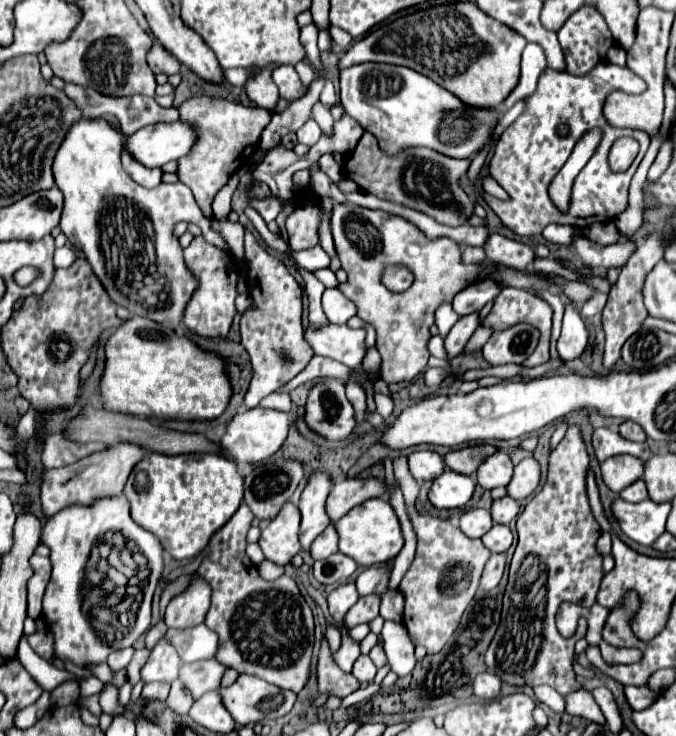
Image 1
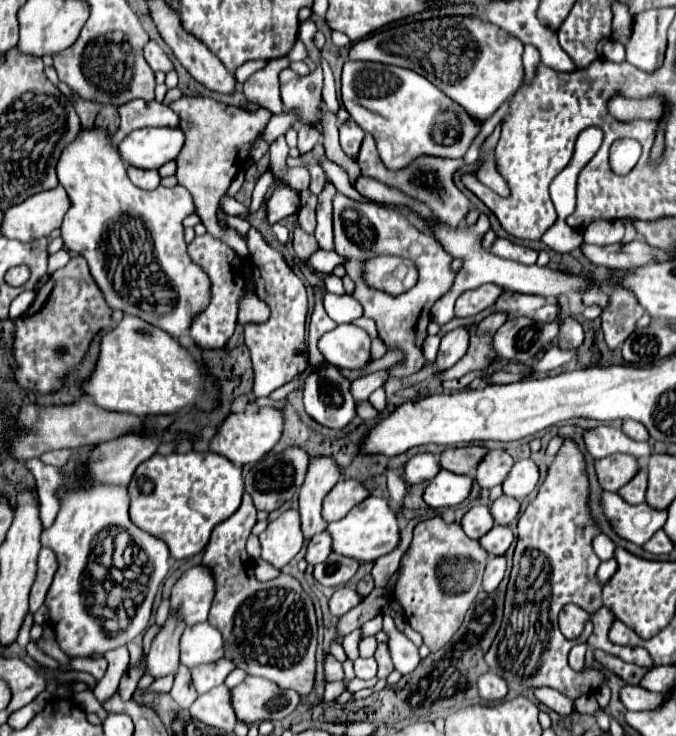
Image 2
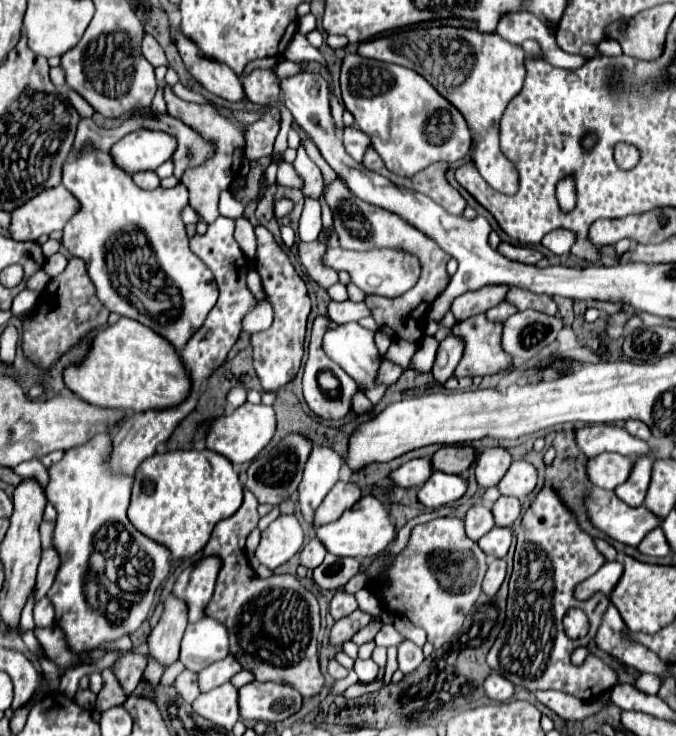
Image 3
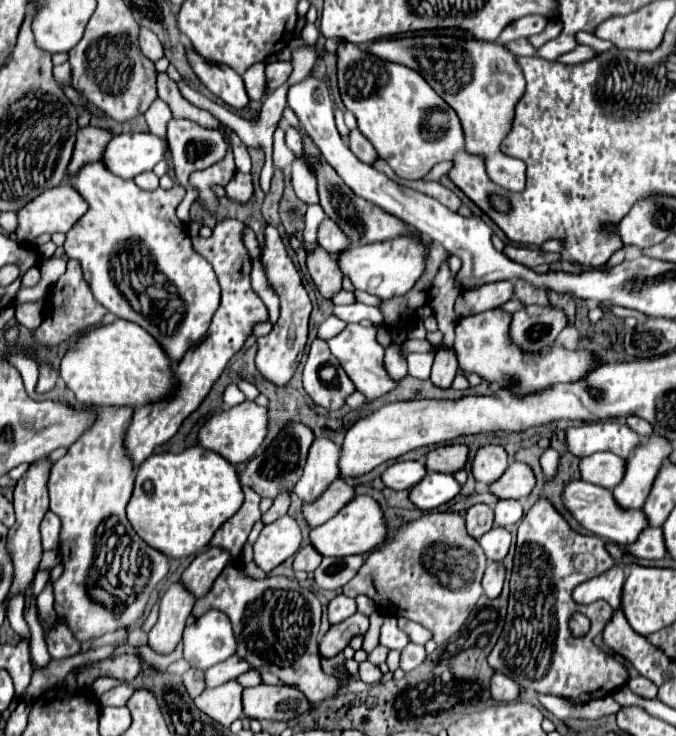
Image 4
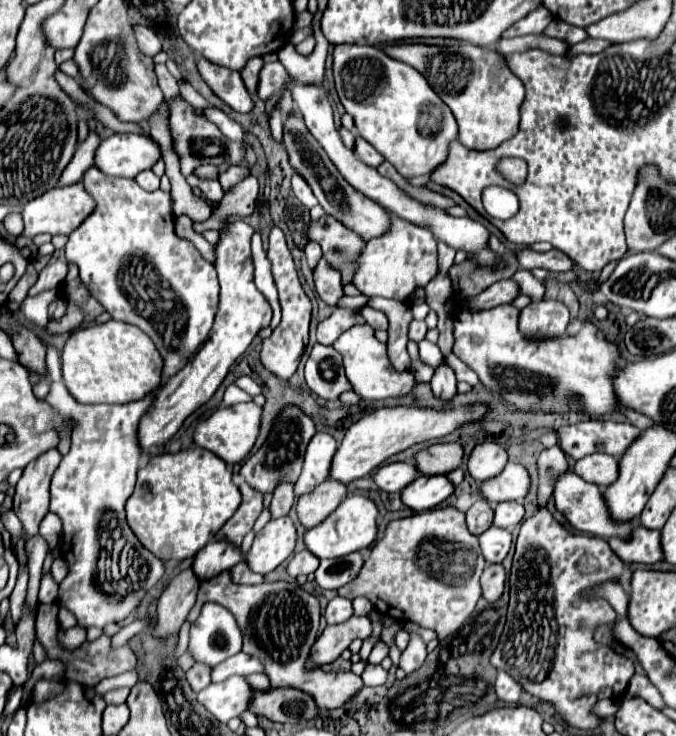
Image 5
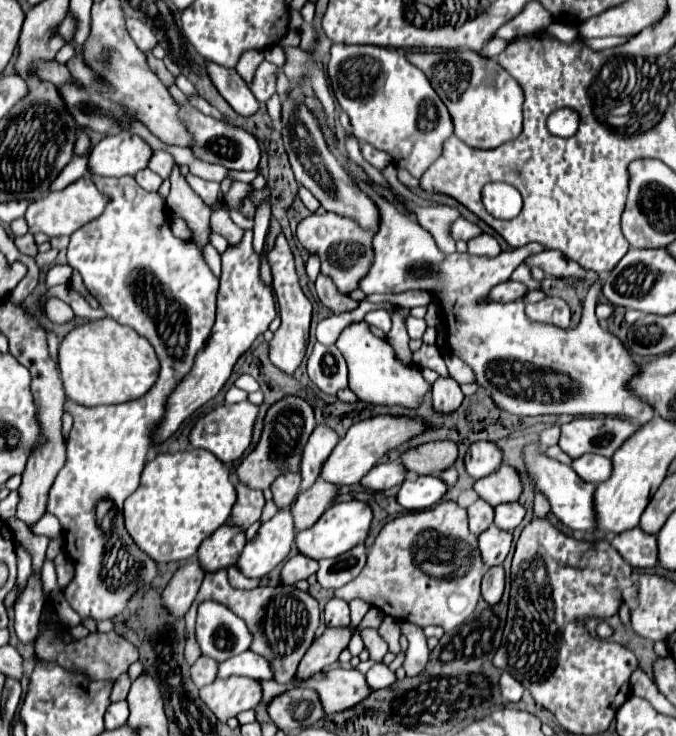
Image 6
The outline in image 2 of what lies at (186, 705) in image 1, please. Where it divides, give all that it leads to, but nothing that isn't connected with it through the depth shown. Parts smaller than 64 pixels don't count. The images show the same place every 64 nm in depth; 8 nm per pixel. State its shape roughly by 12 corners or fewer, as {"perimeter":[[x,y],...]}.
{"perimeter":[[180,666],[170,696],[184,710],[196,700],[188,668]]}

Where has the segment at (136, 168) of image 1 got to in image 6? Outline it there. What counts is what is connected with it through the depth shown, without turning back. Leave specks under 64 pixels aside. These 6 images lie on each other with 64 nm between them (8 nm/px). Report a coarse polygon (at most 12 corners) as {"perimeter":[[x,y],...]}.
{"perimeter":[[148,168],[136,174],[144,190],[156,192],[162,184],[162,178]]}

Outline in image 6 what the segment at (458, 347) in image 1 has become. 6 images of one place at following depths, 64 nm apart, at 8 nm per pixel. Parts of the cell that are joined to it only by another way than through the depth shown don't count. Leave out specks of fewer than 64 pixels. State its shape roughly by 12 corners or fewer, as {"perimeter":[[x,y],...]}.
{"perimeter":[[450,376],[432,384],[432,404],[438,412],[454,412],[464,394]]}

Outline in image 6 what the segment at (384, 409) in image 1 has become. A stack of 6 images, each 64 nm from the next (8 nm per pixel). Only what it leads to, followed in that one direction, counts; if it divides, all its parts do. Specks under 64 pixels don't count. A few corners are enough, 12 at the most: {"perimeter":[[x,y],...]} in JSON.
{"perimeter":[[366,322],[336,346],[350,390],[364,402],[420,406],[430,392],[414,364]]}

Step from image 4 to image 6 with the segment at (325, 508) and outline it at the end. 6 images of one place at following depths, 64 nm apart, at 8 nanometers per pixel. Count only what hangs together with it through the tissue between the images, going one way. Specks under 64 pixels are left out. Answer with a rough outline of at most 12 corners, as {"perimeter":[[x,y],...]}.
{"perimeter":[[316,480],[292,504],[296,530],[306,530],[334,504],[338,486]]}

